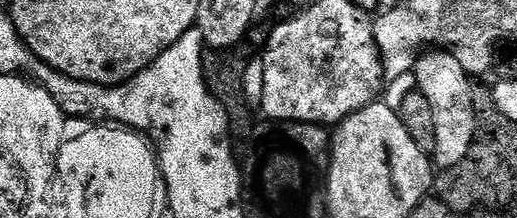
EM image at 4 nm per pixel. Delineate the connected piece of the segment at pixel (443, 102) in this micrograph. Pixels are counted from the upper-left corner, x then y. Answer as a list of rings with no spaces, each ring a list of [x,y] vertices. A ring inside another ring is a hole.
[[[437,49],[423,54],[418,66],[412,72],[417,90],[428,97],[428,105],[432,105],[432,121],[436,124],[436,145],[432,159],[439,168],[459,167],[470,147],[474,144],[474,133],[478,129],[478,116],[474,110],[475,96],[470,95],[471,76],[458,61],[446,52]]]

